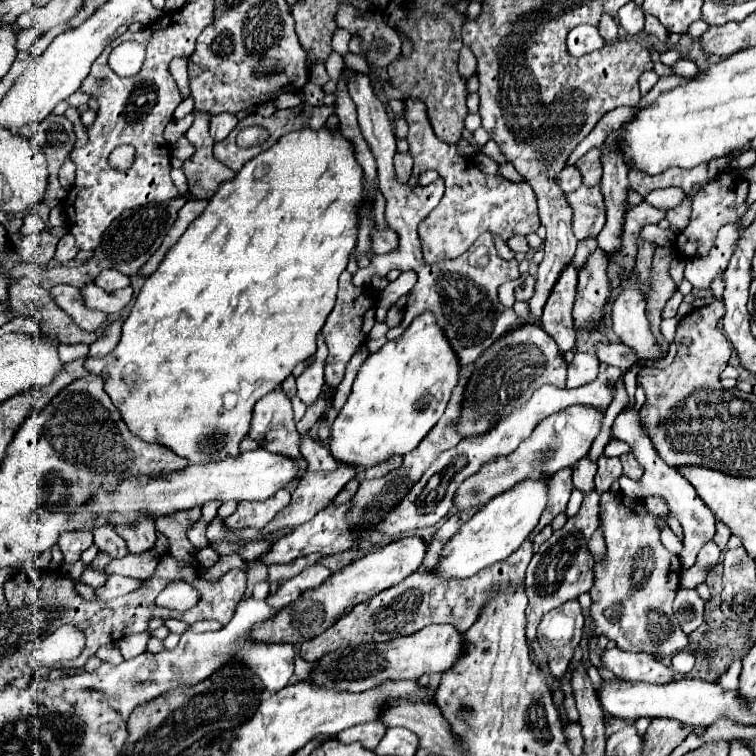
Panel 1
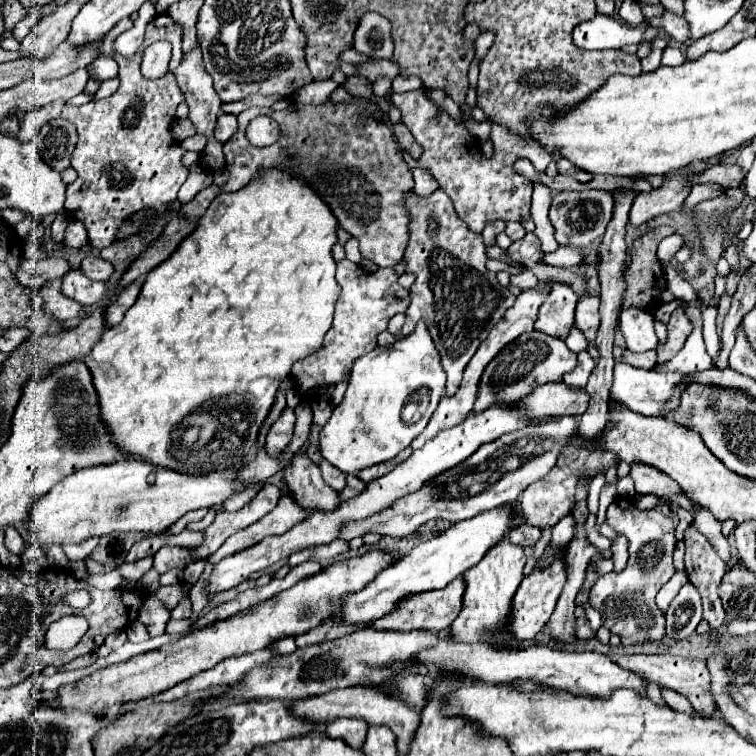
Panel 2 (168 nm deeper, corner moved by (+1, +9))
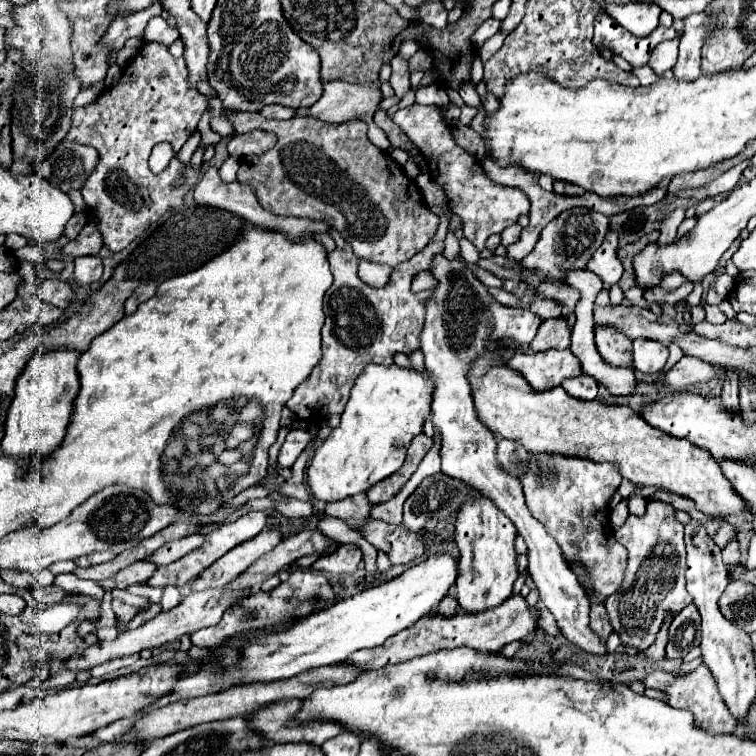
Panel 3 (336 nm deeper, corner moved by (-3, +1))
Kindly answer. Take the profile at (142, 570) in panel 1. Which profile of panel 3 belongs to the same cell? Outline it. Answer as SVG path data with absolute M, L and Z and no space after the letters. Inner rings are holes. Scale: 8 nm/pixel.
M167 586L163 588L163 600L161 600L161 606L163 610L169 610L169 608L175 608L179 602L183 600L179 588L173 588L173 586Z

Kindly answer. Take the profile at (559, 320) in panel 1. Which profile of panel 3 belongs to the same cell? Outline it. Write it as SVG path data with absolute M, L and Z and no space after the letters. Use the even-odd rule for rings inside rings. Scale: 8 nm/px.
M549 318L541 324L537 336L531 342L533 352L543 352L549 348L569 348L571 332L563 318Z

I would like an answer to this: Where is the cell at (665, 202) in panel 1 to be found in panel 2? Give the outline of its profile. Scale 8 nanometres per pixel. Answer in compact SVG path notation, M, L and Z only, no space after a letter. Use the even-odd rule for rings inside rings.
M717 164L701 174L689 174L687 180L691 184L707 184L707 182L713 182L713 184L719 184L721 188L737 188L743 180L743 172L737 164Z

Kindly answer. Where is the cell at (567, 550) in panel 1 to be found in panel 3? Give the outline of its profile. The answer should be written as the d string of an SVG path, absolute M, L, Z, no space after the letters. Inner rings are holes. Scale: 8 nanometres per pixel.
M513 596L501 606L479 614L453 614L453 616L441 616L441 618L437 614L425 614L421 620L409 626L409 630L401 630L401 634L395 634L383 646L373 650L357 650L341 664L357 666L357 670L373 670L373 668L383 668L387 664L411 660L415 656L425 656L437 650L451 650L461 646L467 646L479 652L499 652L505 644L513 640L523 640L529 632L535 630L537 620L531 612L533 610L527 606L523 596Z

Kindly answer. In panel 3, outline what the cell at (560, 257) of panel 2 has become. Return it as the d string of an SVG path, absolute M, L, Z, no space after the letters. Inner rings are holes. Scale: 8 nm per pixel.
M609 230L609 234L605 236L605 242L589 260L589 270L597 274L607 286L615 286L619 282L623 274L623 266L617 258L617 234L613 230Z

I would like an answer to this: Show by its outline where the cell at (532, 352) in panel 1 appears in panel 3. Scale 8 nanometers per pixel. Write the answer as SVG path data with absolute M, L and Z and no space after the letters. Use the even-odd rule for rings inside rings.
M545 350L545 352L529 352L515 354L509 360L509 366L521 370L525 380L535 390L549 390L559 386L565 378L573 378L583 374L577 356L571 350Z

